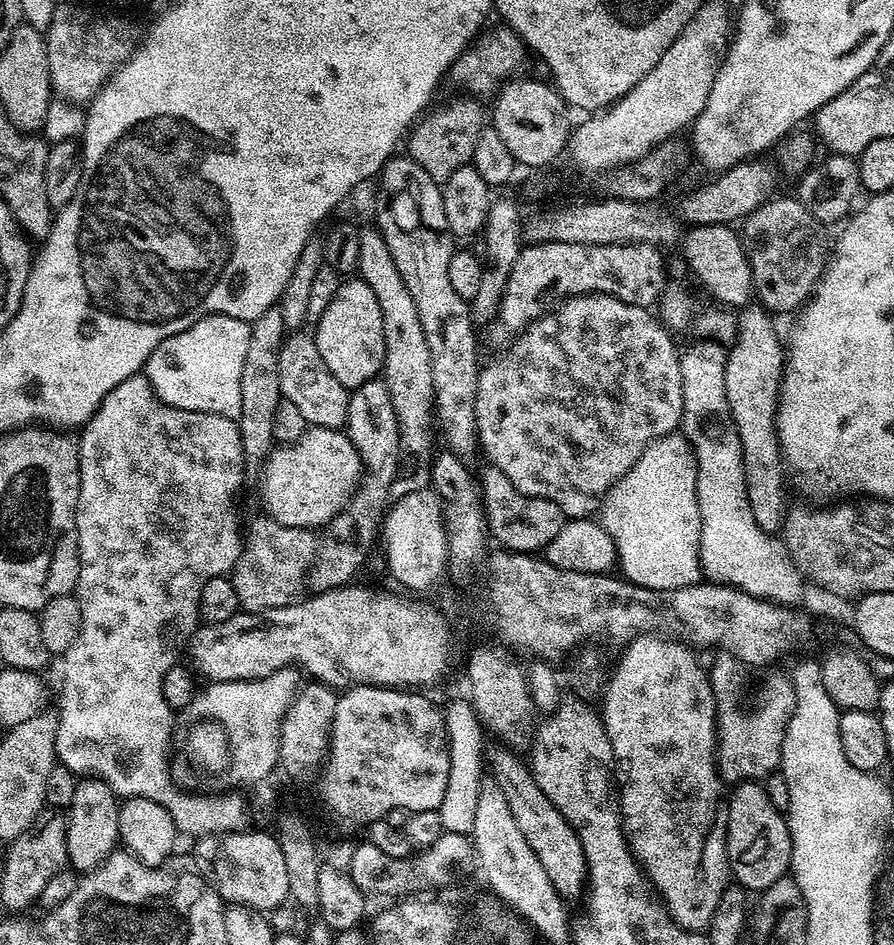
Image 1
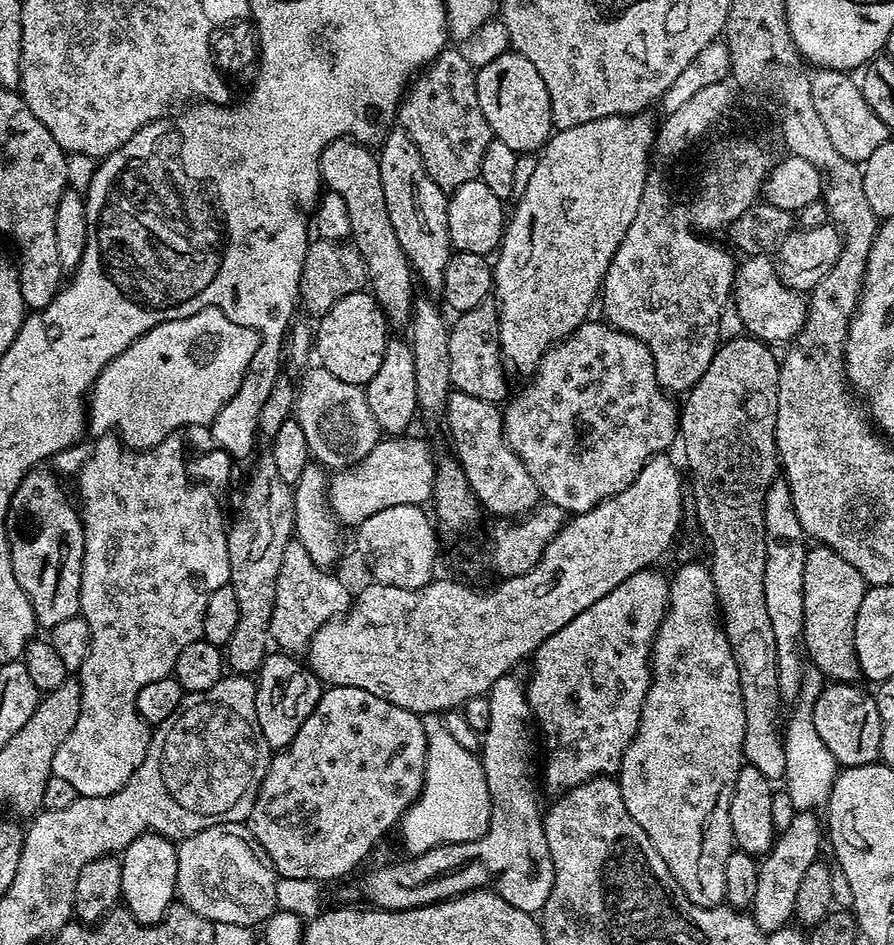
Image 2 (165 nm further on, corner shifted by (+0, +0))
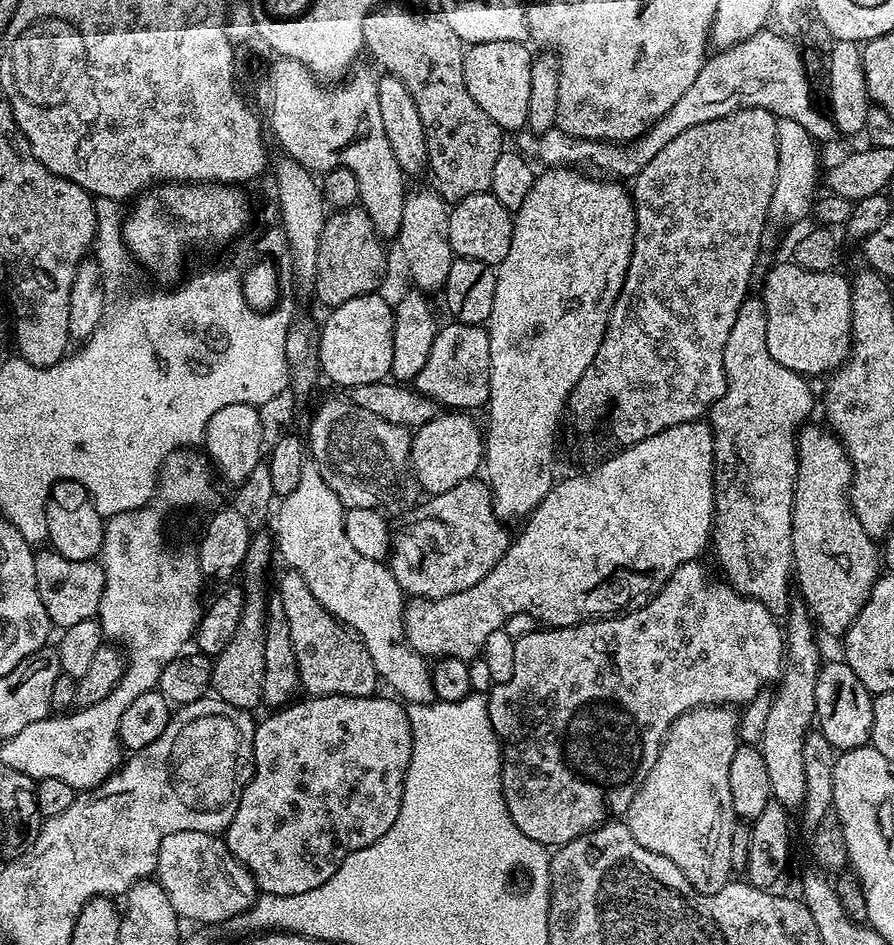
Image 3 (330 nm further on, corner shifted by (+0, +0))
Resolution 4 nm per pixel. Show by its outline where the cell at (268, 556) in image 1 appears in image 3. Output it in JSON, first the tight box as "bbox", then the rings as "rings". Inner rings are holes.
{"bbox":[278,570,378,697],"rings":[[[291,570],[285,573],[278,595],[290,621],[290,638],[294,641],[294,658],[298,658],[301,689],[309,697],[373,695],[377,691],[378,677],[364,643],[334,619],[314,594],[310,594],[310,586],[306,586],[302,574]]]}

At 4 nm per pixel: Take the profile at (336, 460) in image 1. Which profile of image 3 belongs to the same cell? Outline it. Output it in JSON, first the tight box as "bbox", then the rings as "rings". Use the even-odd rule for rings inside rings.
{"bbox":[410,410,484,496],"rings":[[[444,410],[430,422],[415,429],[410,472],[425,488],[425,493],[437,496],[446,490],[454,490],[458,482],[473,479],[481,471],[484,463],[484,432],[472,416],[475,415],[464,410]]]}

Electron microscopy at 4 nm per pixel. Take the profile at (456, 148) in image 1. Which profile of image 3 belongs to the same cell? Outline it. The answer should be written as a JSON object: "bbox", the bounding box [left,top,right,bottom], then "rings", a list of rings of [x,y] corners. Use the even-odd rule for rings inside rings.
{"bbox":[362,4,505,205],"rings":[[[388,4],[376,8],[368,14],[362,24],[362,36],[364,38],[364,48],[369,52],[378,63],[384,67],[383,71],[387,75],[394,78],[402,78],[402,82],[406,82],[406,90],[410,90],[410,98],[414,98],[414,106],[418,106],[418,114],[422,117],[422,130],[426,130],[426,150],[428,151],[428,168],[436,181],[434,187],[439,192],[442,199],[447,200],[449,205],[456,204],[462,198],[470,198],[470,194],[482,194],[489,191],[492,187],[490,178],[494,175],[494,165],[498,163],[501,152],[505,151],[504,144],[505,133],[492,121],[490,114],[486,114],[486,110],[482,110],[482,106],[478,106],[478,102],[474,102],[474,98],[470,98],[470,90],[466,90],[466,70],[464,69],[464,53],[466,45],[462,38],[458,38],[458,34],[454,34],[454,30],[450,30],[450,26],[443,18],[436,14],[424,14],[428,16],[419,16],[416,12],[411,12],[408,8],[403,8],[400,4]]]}

